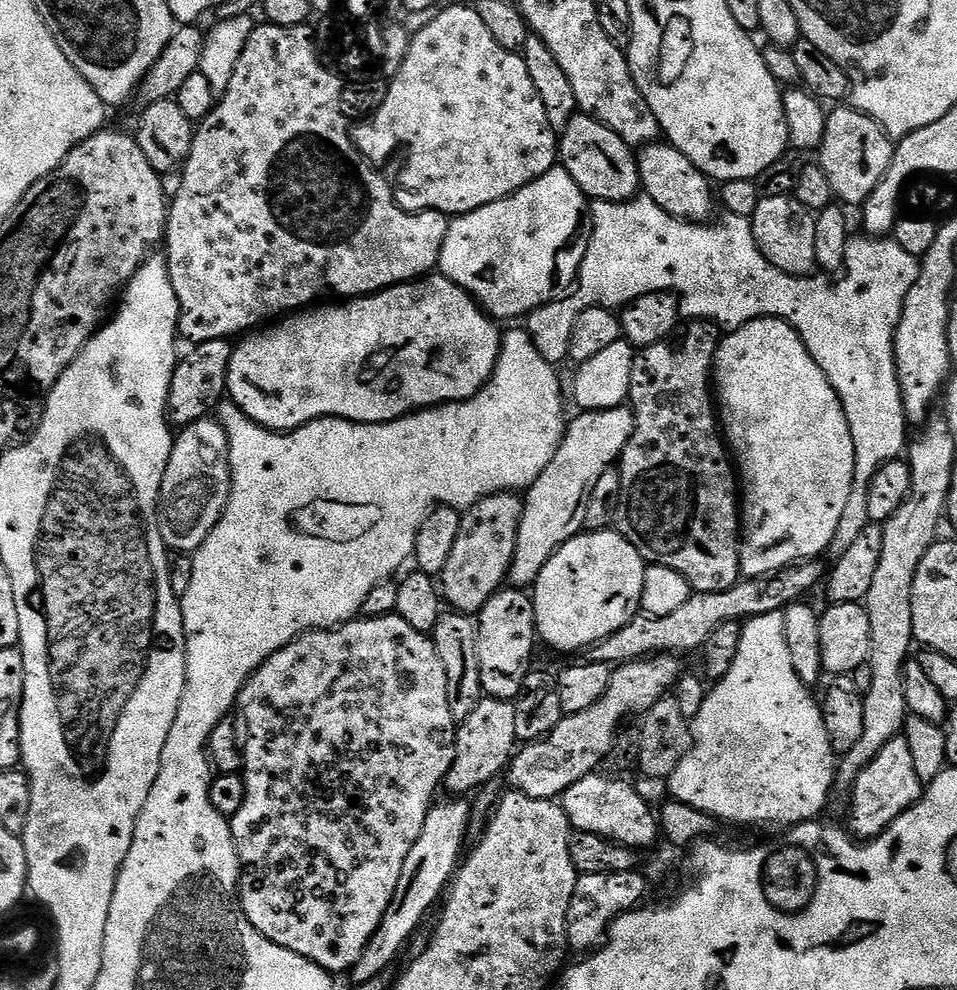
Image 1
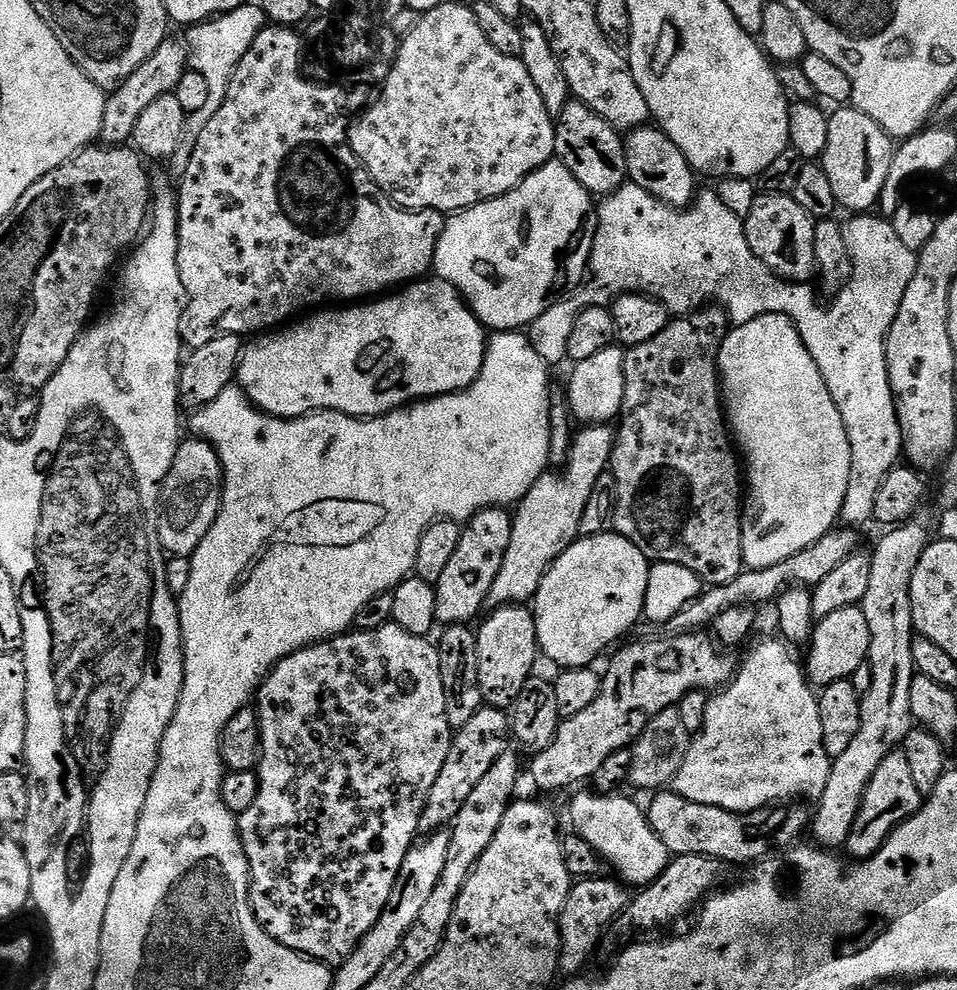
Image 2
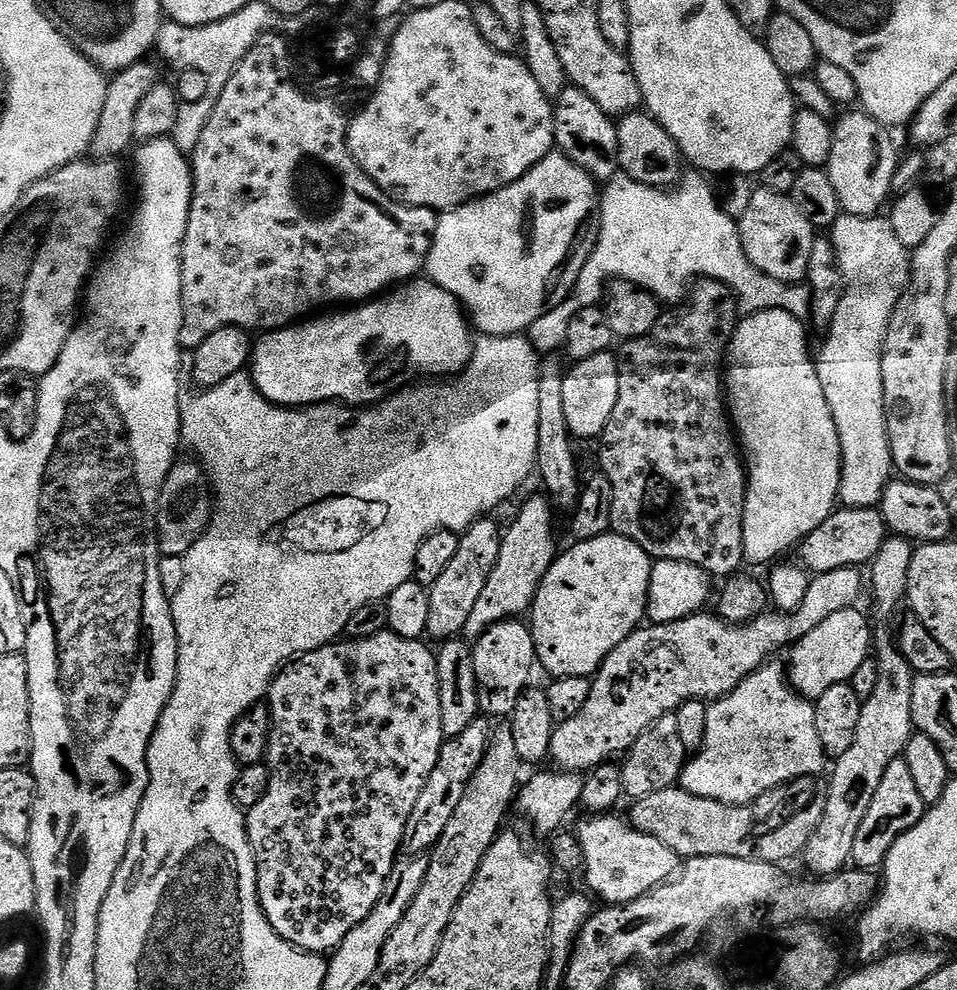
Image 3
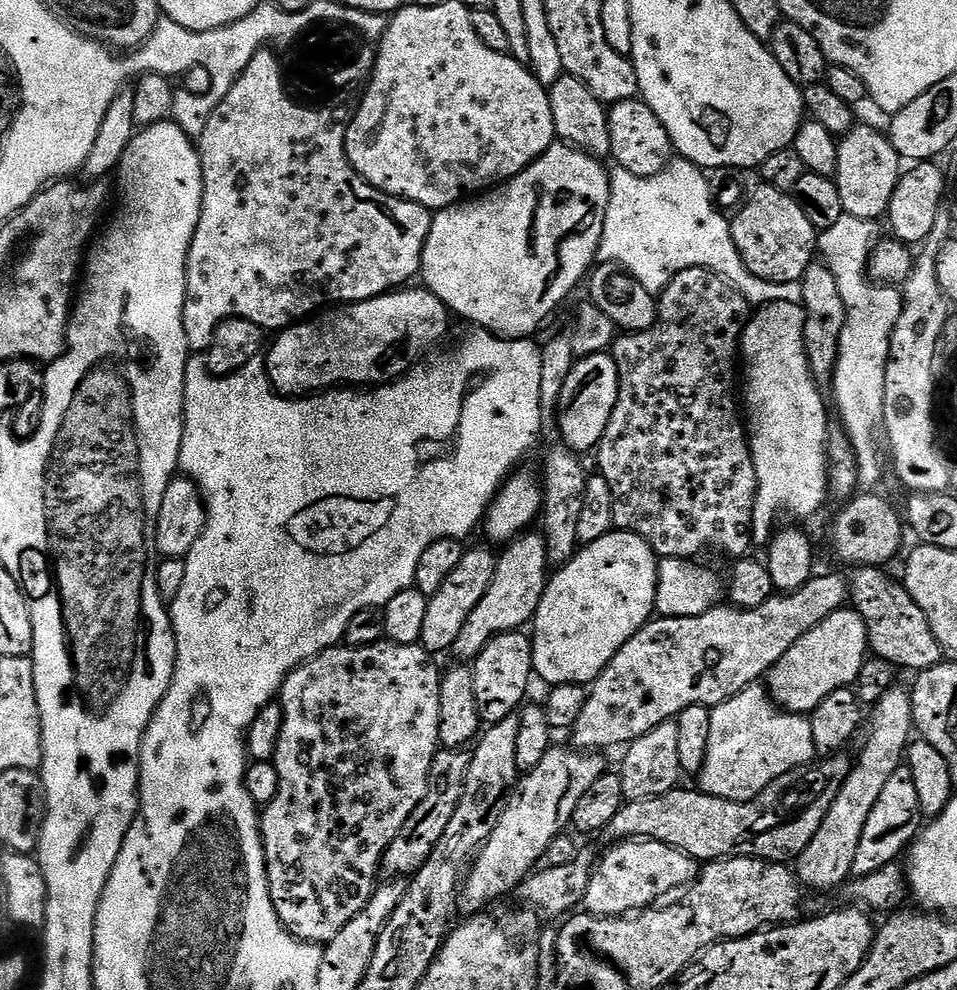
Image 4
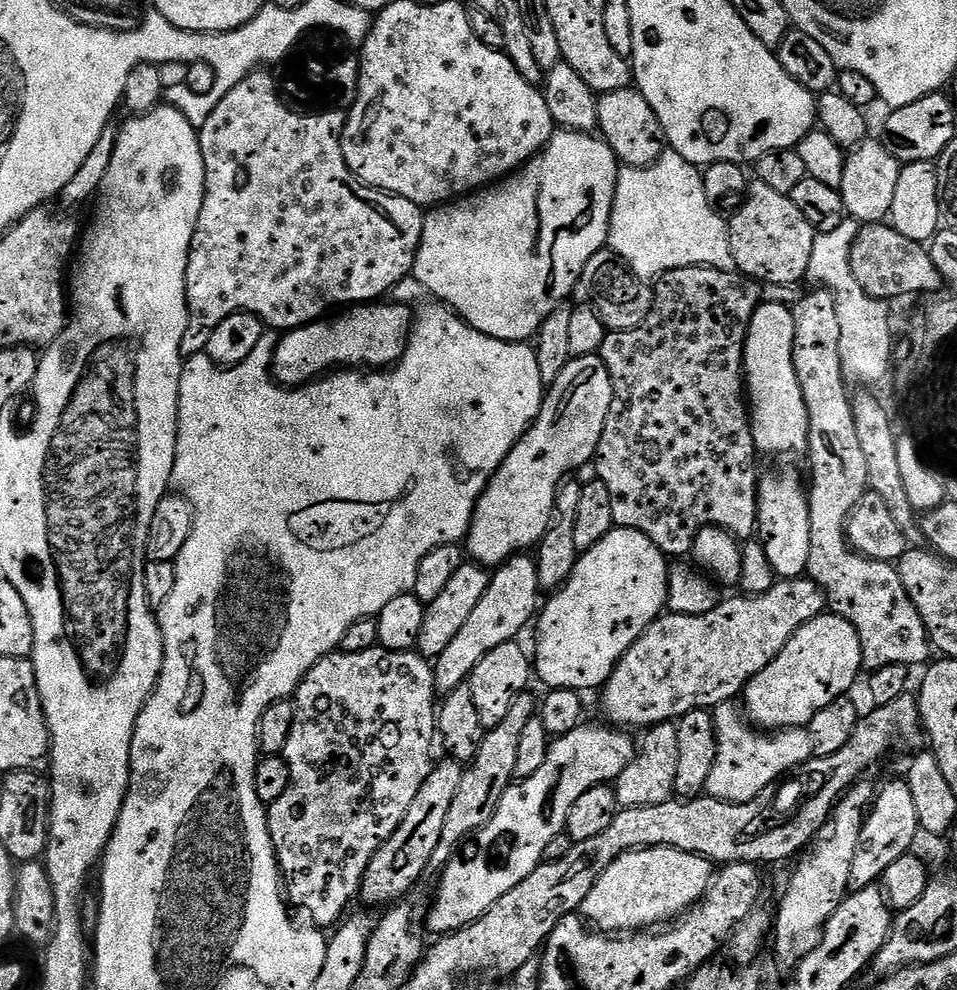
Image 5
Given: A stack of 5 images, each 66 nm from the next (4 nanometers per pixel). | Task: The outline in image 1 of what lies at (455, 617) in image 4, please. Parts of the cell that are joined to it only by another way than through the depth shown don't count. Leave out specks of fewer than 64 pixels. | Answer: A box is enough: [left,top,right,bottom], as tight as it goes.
[438,492,524,617]

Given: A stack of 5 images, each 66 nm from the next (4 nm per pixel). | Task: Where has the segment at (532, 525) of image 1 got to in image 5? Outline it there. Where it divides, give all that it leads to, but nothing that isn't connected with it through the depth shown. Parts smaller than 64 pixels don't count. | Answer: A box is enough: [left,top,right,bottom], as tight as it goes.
[434,555,542,694]

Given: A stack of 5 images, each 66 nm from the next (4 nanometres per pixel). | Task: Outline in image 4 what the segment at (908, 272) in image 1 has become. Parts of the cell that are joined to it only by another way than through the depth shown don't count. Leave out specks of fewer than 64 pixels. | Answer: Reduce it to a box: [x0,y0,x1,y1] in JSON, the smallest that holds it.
[599,158,904,490]

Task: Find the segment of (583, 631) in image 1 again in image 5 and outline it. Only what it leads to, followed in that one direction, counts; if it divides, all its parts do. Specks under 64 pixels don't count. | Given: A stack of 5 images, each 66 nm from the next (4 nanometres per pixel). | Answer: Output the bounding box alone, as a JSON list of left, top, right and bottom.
[534,527,670,693]

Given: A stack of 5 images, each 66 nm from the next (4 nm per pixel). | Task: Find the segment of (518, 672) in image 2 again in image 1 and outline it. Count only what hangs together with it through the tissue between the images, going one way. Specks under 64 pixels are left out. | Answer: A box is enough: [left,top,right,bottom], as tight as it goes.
[478,586,536,700]

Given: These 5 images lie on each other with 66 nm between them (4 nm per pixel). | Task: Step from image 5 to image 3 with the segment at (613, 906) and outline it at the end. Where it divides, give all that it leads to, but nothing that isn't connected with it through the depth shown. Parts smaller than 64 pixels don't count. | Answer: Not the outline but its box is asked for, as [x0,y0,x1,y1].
[578,814,681,906]

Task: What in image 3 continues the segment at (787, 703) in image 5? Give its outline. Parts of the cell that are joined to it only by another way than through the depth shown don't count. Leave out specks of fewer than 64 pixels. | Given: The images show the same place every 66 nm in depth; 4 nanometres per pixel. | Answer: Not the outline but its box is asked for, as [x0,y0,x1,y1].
[788,607,874,701]

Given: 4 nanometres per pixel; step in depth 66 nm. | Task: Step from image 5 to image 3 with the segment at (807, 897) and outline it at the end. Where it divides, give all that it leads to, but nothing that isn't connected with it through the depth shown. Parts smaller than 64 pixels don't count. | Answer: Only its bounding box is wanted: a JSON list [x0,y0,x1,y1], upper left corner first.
[802,631,914,878]

